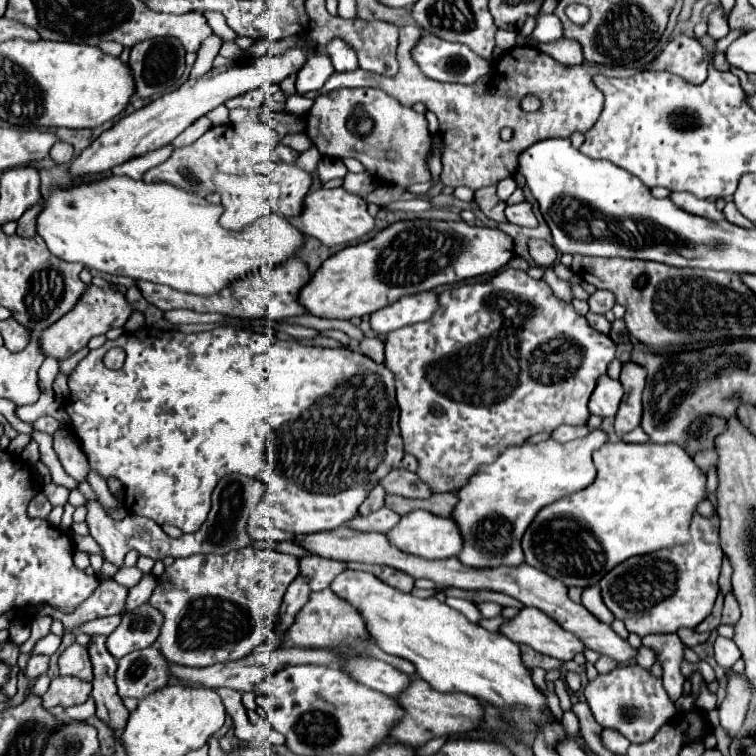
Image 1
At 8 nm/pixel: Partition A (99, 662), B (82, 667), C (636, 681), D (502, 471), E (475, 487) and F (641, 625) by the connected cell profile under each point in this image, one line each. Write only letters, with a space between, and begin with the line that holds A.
A
B
C
D E
F

